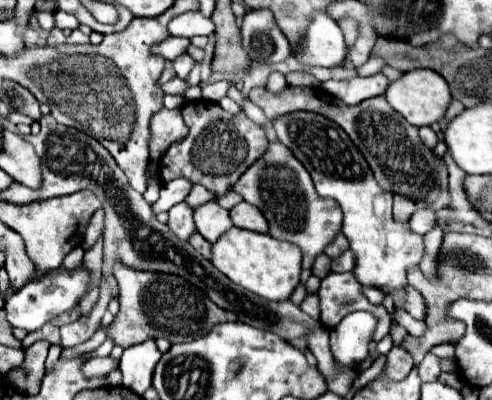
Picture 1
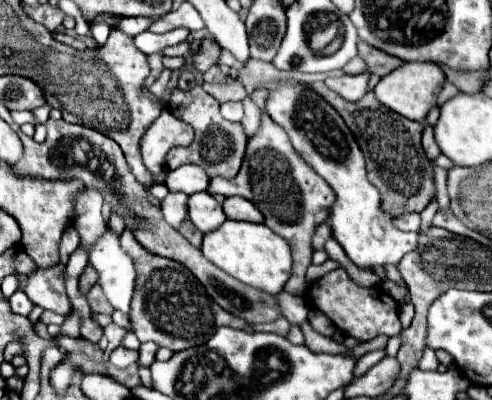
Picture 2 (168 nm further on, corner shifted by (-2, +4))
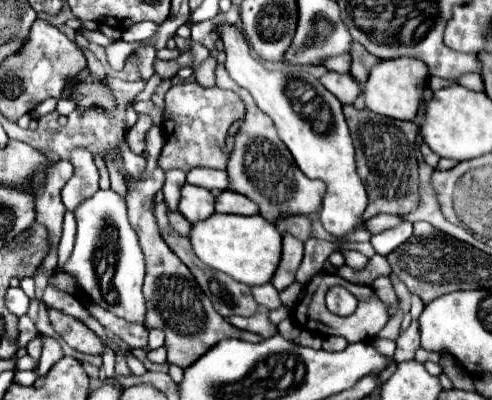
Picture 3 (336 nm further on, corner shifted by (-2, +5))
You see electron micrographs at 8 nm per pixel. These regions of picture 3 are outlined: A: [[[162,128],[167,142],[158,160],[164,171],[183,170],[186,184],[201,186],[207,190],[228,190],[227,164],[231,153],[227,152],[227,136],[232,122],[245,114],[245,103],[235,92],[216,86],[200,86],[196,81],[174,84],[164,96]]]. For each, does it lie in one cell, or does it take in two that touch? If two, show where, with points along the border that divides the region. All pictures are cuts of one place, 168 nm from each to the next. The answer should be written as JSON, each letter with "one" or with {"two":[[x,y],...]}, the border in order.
{"A":{"two":[[225,170],[196,166],[186,173]]}}

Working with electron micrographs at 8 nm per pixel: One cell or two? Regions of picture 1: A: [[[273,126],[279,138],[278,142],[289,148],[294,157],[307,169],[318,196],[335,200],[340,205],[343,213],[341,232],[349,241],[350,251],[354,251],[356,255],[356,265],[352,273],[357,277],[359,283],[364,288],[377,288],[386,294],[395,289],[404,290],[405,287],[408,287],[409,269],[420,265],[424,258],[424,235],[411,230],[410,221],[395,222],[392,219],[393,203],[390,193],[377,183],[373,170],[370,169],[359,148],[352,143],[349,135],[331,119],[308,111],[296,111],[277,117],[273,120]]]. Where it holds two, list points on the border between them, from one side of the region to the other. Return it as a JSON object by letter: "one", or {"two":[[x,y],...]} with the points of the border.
{"A":"one"}

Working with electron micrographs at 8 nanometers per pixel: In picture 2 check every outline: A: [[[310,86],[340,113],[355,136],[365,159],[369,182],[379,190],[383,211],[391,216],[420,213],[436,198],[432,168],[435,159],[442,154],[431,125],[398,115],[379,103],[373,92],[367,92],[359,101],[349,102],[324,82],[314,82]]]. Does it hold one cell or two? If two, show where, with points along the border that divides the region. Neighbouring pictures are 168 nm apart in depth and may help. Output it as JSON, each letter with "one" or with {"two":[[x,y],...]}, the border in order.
{"A":{"two":[[425,123],[421,133],[422,151],[432,163]]}}

